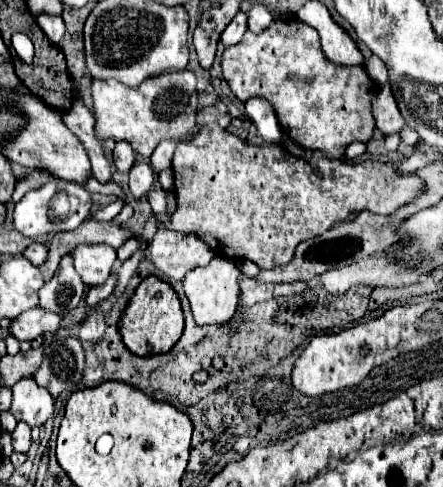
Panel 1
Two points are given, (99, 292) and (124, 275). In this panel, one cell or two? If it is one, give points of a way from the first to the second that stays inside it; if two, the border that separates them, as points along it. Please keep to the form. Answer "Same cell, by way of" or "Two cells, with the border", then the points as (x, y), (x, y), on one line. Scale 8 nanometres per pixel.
Two cells, with the border (110, 300), (110, 297), (111, 295), (113, 295), (115, 287), (117, 286), (118, 275), (116, 269)

